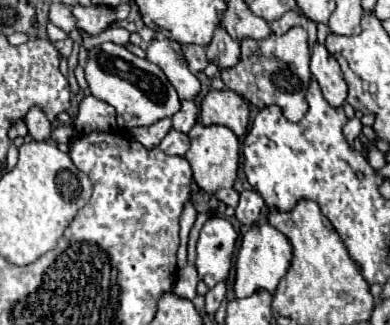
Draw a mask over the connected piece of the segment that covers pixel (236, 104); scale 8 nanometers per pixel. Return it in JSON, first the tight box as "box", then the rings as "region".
{"box":[201,90,249,136],"region":[[[209,90],[201,102],[201,122],[205,126],[223,124],[243,136],[249,124],[249,106],[237,92]]]}

